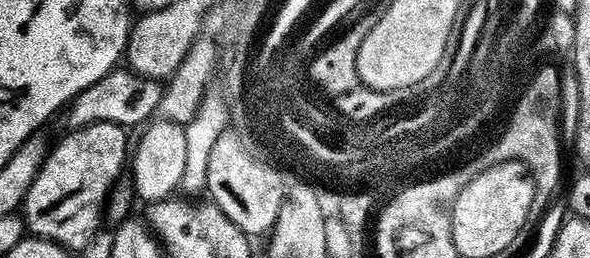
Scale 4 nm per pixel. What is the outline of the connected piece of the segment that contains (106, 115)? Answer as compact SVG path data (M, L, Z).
M116 68L109 76L97 80L93 88L85 88L85 92L78 94L66 107L68 131L83 130L98 122L117 124L124 128L131 126L142 127L156 117L159 104L163 99L164 87L156 79L141 78L127 68Z

